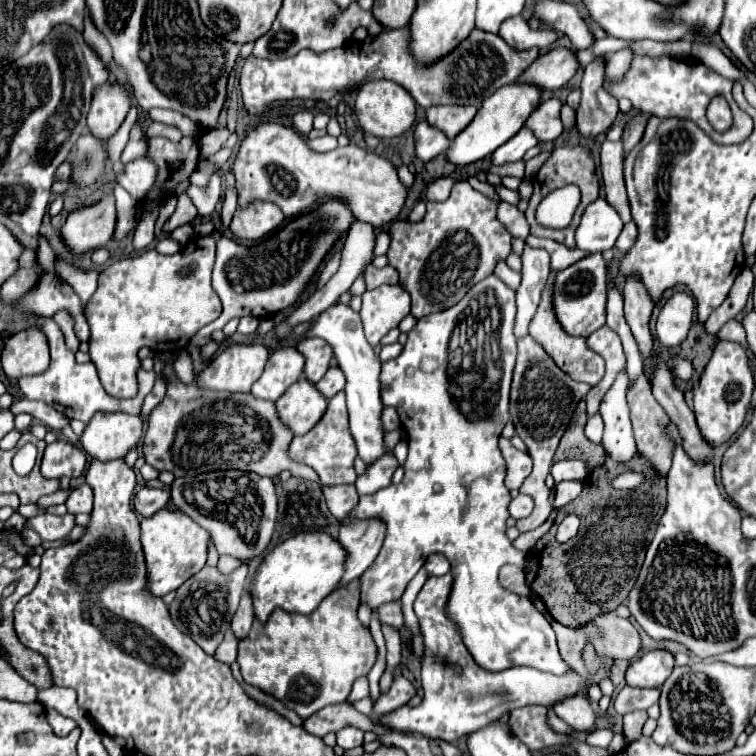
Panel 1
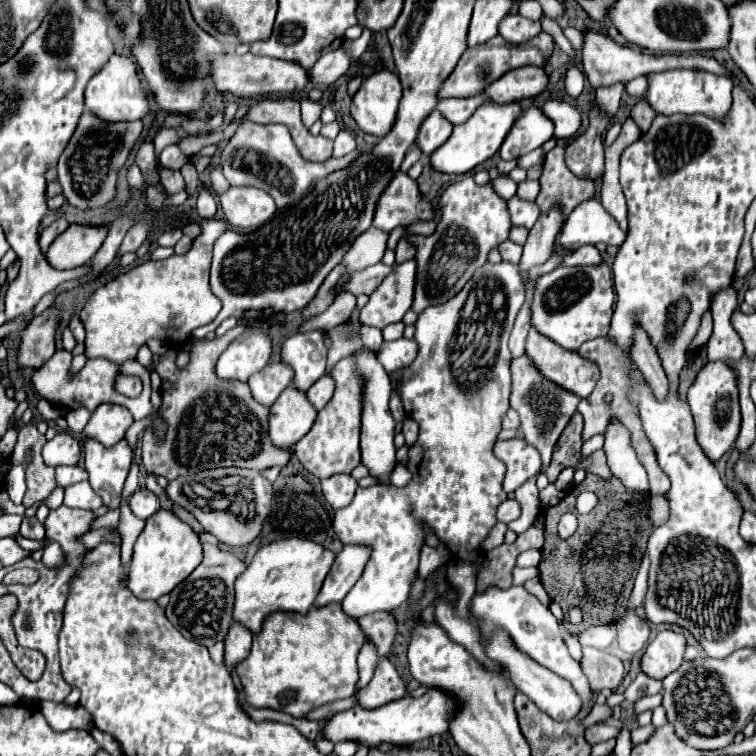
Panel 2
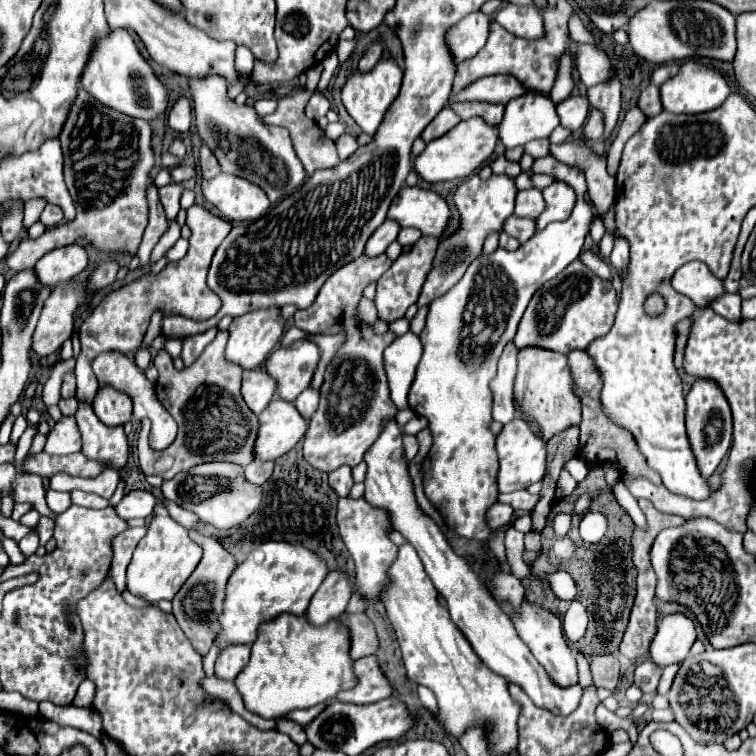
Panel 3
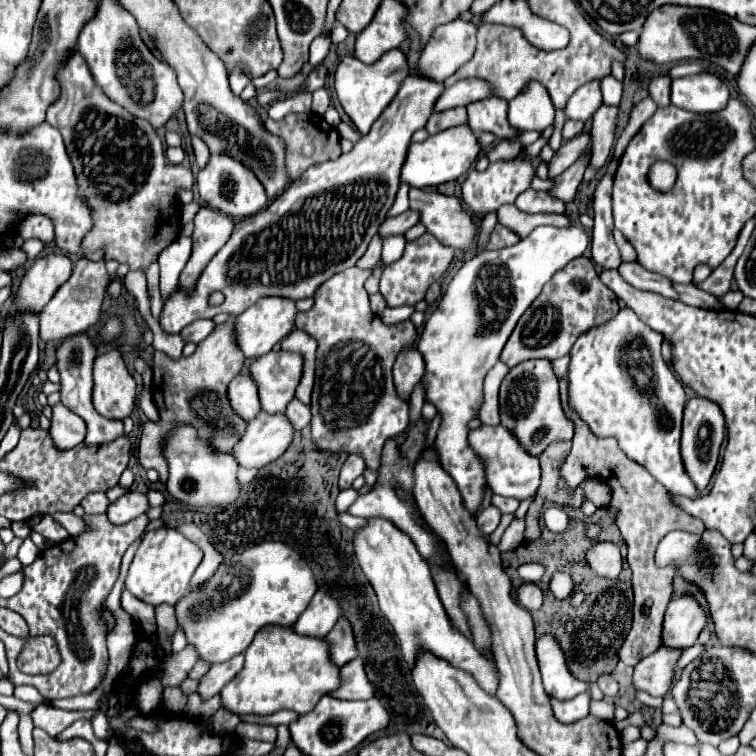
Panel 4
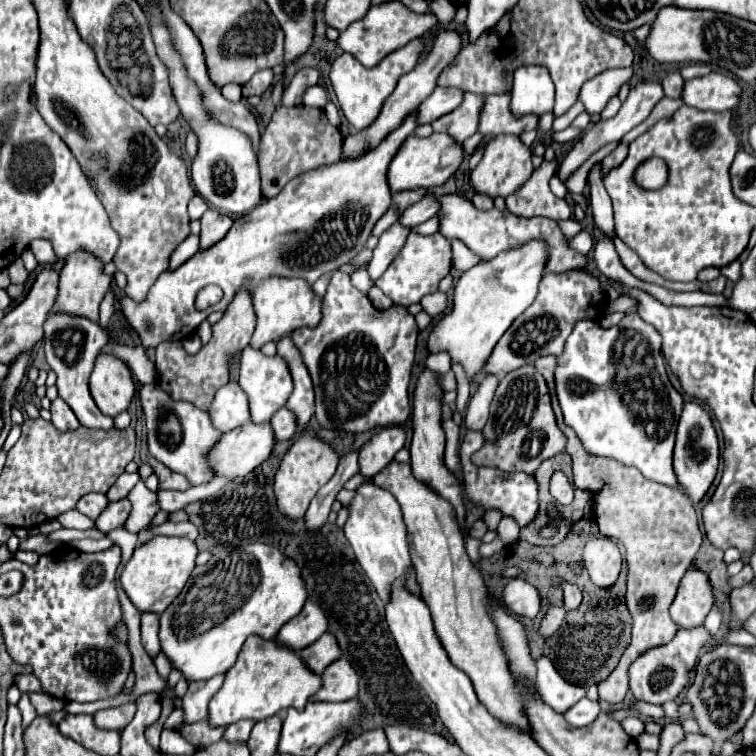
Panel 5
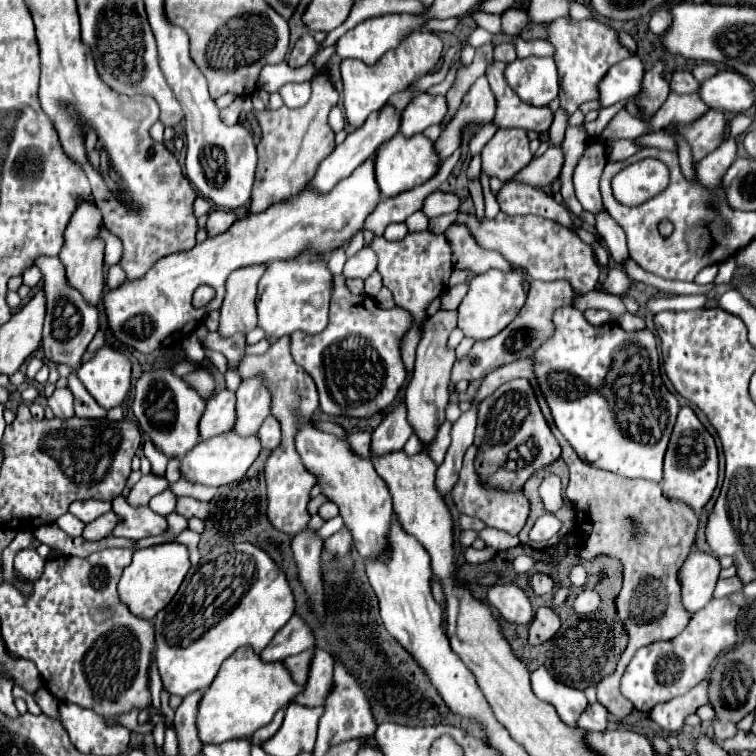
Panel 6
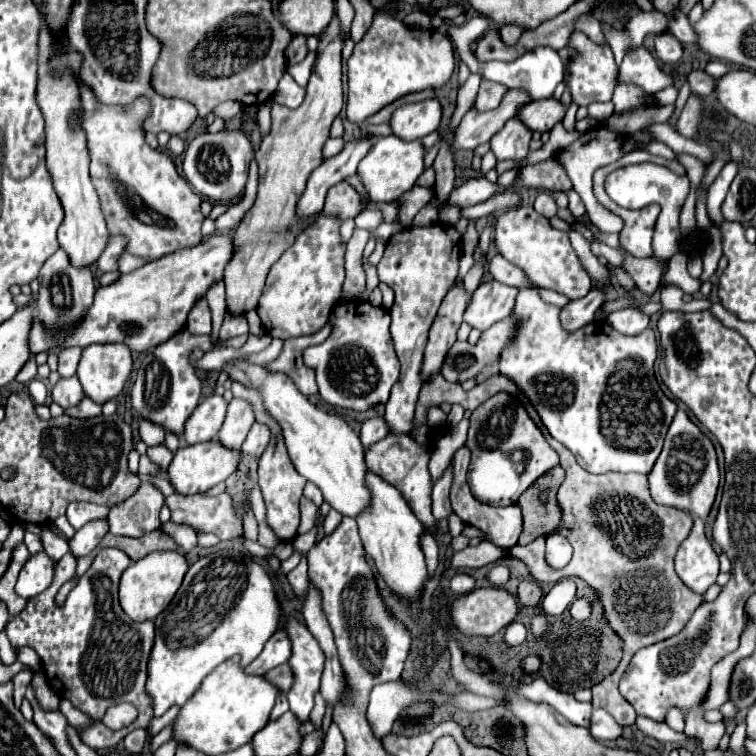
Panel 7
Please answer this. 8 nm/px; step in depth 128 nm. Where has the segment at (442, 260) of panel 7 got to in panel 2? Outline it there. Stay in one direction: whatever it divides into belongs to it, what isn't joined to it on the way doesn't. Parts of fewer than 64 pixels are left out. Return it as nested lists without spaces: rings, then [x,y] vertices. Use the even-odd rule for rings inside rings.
[[[412,260],[402,262],[394,268],[394,272],[390,276],[386,276],[386,280],[378,286],[380,294],[374,298],[374,302],[384,304],[384,296],[386,292],[392,292],[392,302],[390,302],[390,310],[386,312],[386,316],[382,316],[380,320],[366,320],[370,316],[366,316],[366,306],[360,310],[360,322],[364,326],[374,326],[374,328],[386,328],[388,324],[400,322],[402,316],[410,310],[412,306],[412,296],[414,296],[414,278],[416,278],[416,264]],[[336,474],[336,476],[322,480],[324,498],[328,500],[328,504],[334,510],[348,506],[352,502],[352,496],[356,494],[356,488],[358,488],[356,480],[352,476],[346,476],[346,474]]]

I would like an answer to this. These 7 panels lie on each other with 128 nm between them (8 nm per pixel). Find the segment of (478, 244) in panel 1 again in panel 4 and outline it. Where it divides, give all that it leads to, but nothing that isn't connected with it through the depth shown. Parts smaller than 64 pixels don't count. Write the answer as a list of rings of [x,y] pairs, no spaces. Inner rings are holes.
[[[526,158],[490,164],[488,170],[484,170],[484,172],[476,172],[476,170],[468,172],[466,182],[462,184],[462,202],[468,206],[468,210],[472,210],[474,218],[480,222],[486,214],[496,212],[500,206],[514,204],[516,196],[522,194],[524,190],[528,190],[532,176],[534,176],[534,168],[532,168],[532,162]]]

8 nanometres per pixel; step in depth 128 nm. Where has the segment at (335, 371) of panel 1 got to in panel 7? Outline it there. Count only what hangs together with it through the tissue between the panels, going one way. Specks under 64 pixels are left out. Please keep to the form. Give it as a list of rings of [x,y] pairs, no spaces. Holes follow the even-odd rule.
[[[254,424],[252,430],[248,432],[248,438],[242,444],[242,452],[250,456],[262,456],[264,448],[268,446],[270,440],[270,428],[266,424]]]

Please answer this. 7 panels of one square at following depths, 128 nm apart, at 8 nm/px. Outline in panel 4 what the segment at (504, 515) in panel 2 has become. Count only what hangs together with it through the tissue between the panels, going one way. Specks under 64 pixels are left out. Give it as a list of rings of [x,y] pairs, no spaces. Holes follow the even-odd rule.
[[[488,506],[488,508],[484,508],[480,514],[478,514],[478,518],[476,518],[476,524],[478,524],[478,528],[484,532],[484,534],[492,534],[494,530],[496,530],[496,526],[500,524],[500,510],[496,508],[496,506]]]

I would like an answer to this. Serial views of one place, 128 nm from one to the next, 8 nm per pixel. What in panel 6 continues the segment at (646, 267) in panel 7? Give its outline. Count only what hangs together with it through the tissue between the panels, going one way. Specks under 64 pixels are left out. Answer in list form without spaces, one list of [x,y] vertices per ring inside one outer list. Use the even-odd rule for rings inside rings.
[[[602,210],[596,214],[596,230],[600,238],[606,242],[612,258],[616,264],[622,264],[624,258],[628,258],[628,248],[626,248],[626,236],[620,224],[608,216],[608,210]]]

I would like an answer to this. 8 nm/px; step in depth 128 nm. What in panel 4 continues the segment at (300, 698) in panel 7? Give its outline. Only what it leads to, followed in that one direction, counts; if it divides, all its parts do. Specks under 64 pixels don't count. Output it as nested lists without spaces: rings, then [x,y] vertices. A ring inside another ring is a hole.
[[[360,658],[344,664],[340,670],[342,686],[332,692],[334,698],[340,700],[370,700],[374,698],[374,688],[364,672],[364,664]]]

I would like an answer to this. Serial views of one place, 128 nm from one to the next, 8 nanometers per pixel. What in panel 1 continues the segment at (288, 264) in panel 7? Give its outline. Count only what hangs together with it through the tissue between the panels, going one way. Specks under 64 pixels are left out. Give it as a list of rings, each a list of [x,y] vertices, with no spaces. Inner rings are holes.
[[[232,344],[198,374],[198,386],[220,392],[250,392],[268,360],[262,344]]]

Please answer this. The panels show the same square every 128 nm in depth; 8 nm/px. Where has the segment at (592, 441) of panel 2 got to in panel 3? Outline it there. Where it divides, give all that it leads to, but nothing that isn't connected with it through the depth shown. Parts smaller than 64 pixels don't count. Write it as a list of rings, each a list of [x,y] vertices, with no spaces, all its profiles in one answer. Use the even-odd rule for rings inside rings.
[[[574,456],[574,458],[570,458],[570,460],[566,462],[566,470],[572,474],[574,480],[582,482],[582,480],[586,478],[586,474],[588,474],[588,464],[586,464],[586,460],[582,460],[580,456]]]

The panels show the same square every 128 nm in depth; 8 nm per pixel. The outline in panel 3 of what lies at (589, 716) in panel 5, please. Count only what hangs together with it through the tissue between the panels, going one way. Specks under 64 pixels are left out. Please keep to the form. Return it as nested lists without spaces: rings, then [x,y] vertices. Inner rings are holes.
[[[384,420],[380,436],[372,444],[372,448],[368,448],[368,452],[364,454],[364,462],[368,464],[366,480],[364,480],[366,484],[364,498],[372,506],[386,508],[392,514],[394,528],[416,548],[438,594],[446,600],[446,608],[450,612],[452,622],[466,636],[466,640],[470,642],[474,652],[480,656],[480,660],[490,670],[504,676],[508,682],[514,682],[516,686],[520,686],[528,694],[528,698],[534,700],[538,708],[546,708],[552,714],[560,714],[560,716],[572,714],[578,708],[582,688],[578,684],[562,688],[552,682],[548,672],[538,664],[538,660],[532,656],[528,646],[520,640],[514,624],[500,610],[494,596],[488,592],[488,588],[484,588],[478,574],[460,556],[456,556],[456,552],[450,548],[440,528],[436,526],[436,522],[430,516],[426,516],[416,504],[412,482],[406,468],[402,434],[396,420]]]

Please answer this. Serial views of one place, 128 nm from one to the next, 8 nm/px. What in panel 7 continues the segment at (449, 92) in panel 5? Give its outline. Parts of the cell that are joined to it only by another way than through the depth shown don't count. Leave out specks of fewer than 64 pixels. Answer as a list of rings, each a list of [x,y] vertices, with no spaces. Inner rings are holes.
[[[438,98],[404,104],[394,110],[390,126],[392,132],[402,140],[420,140],[440,126],[442,106]]]

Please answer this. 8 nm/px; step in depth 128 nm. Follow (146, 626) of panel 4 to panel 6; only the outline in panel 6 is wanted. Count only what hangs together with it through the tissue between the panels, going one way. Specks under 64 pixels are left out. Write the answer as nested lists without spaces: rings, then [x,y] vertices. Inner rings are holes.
[[[152,660],[152,664],[150,664],[150,694],[152,694],[152,706],[158,712],[160,712],[160,690],[162,690],[160,674],[156,672],[156,660]]]

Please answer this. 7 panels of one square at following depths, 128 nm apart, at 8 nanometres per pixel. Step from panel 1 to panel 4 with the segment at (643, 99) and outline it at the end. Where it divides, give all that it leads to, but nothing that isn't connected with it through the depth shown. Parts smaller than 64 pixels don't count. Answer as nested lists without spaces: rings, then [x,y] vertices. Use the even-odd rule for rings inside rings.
[[[700,72],[672,80],[670,102],[688,112],[720,112],[730,98],[722,78],[710,72]]]

